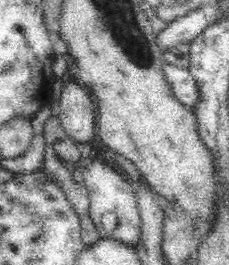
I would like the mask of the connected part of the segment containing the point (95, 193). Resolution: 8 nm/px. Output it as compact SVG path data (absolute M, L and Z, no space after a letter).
M96 152L93 153L91 162L87 165L81 164L79 169L84 175L83 184L90 198L89 215L101 239L107 237L136 247L140 241L140 214L131 180L124 179L123 173L117 172L116 165Z

